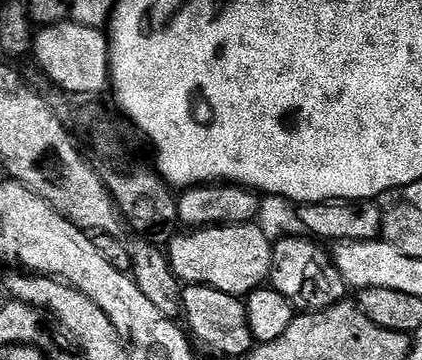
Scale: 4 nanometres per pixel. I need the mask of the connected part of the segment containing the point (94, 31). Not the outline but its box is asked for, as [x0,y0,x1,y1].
[33,21,111,97]

